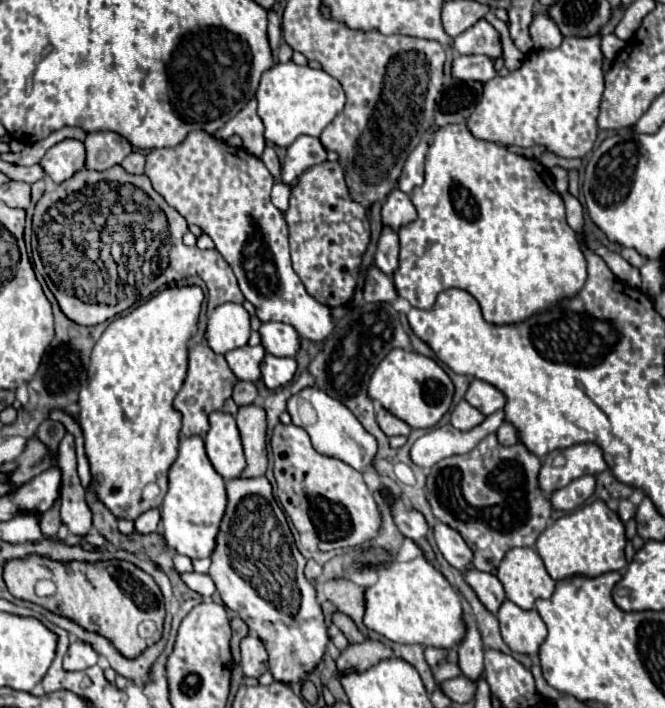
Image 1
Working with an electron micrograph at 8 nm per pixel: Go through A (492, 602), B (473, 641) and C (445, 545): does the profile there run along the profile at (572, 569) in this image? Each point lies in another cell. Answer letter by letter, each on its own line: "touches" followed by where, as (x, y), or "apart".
A: apart
B: apart
C: apart

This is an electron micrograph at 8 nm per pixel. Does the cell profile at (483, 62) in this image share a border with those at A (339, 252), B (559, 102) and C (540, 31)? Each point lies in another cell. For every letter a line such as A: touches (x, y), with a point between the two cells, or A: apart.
A: apart
B: touches (489, 79)
C: apart

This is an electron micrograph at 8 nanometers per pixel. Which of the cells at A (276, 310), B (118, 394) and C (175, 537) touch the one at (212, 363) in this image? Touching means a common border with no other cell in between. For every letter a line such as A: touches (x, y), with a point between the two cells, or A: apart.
A: apart
B: touches (180, 389)
C: touches (192, 435)

